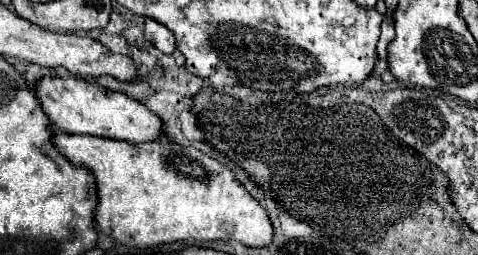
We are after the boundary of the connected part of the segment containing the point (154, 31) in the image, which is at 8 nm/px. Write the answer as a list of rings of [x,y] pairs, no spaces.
[[[149,17],[145,19],[145,39],[153,47],[157,47],[161,53],[171,55],[175,51],[175,37],[173,37],[173,33],[167,27],[163,27],[161,23],[157,23],[157,21],[149,19]]]

